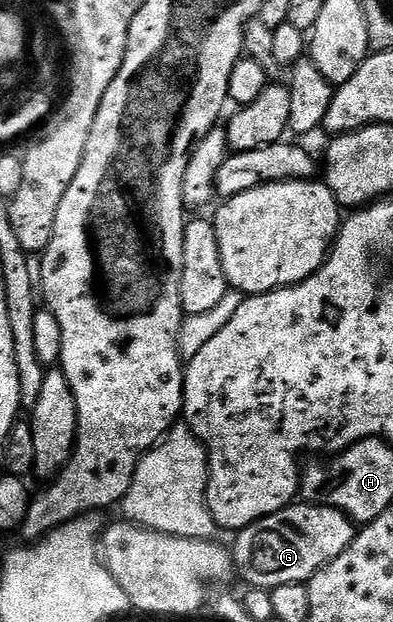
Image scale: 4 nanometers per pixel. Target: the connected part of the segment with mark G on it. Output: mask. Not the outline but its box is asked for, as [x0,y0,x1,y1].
[233,503,357,589]

